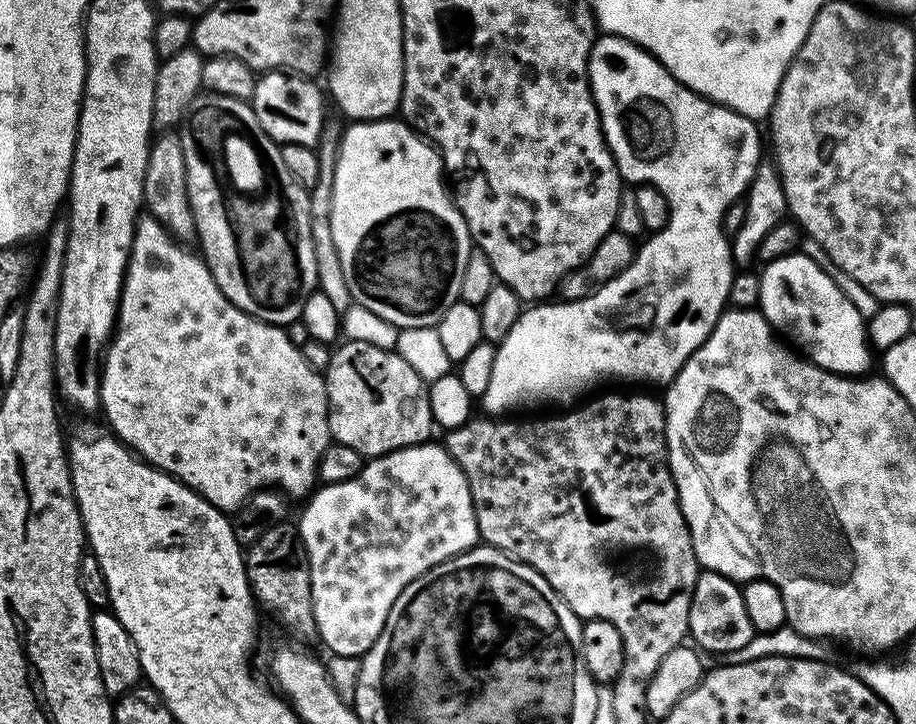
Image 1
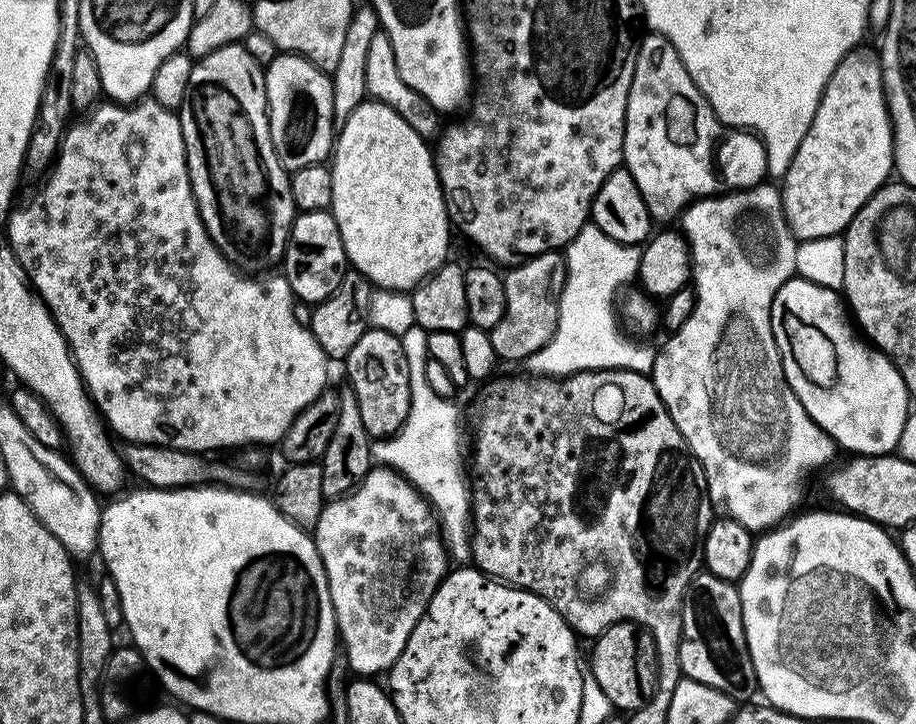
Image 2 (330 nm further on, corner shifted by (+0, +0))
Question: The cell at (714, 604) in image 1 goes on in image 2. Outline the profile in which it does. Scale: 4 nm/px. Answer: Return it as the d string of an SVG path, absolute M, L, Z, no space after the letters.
M711 574L697 575L692 582L692 587L688 589L688 595L684 598L684 625L682 626L682 634L680 635L680 670L687 679L694 682L702 682L702 686L710 686L714 690L718 690L722 694L732 697L737 702L748 702L752 695L757 695L758 685L756 683L756 671L754 670L754 662L750 658L750 650L746 642L746 630L742 622L742 606L740 605L739 587L731 580L720 580Z

